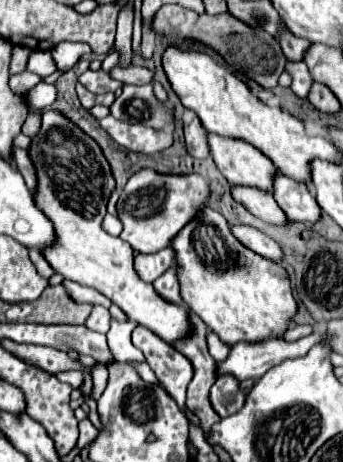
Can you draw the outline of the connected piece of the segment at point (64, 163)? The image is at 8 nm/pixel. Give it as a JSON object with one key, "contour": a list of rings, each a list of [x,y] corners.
{"contour":[[[48,111],[42,115],[42,127],[32,139],[28,155],[36,169],[36,191],[32,193],[34,205],[54,223],[54,235],[58,239],[54,247],[42,251],[50,267],[70,281],[100,291],[116,303],[128,319],[148,327],[166,343],[190,335],[192,327],[188,311],[164,301],[150,283],[144,283],[134,271],[132,247],[102,229],[106,203],[114,191],[114,177],[96,141],[64,115]]]}

